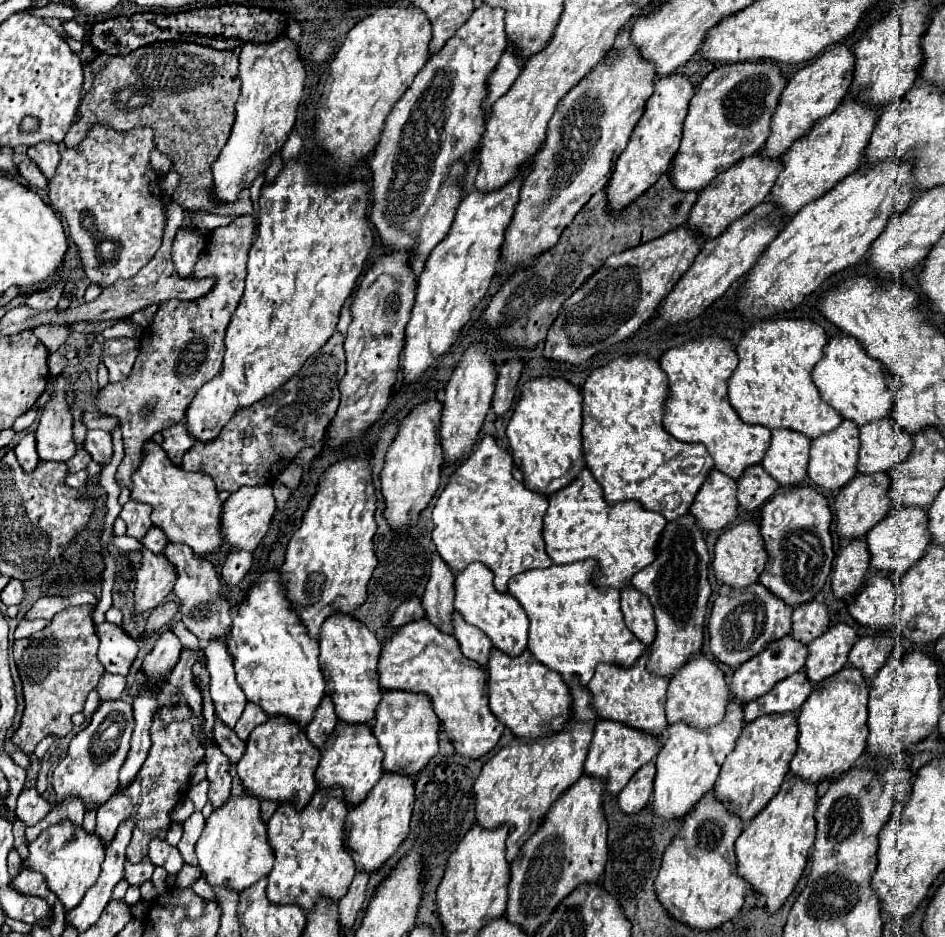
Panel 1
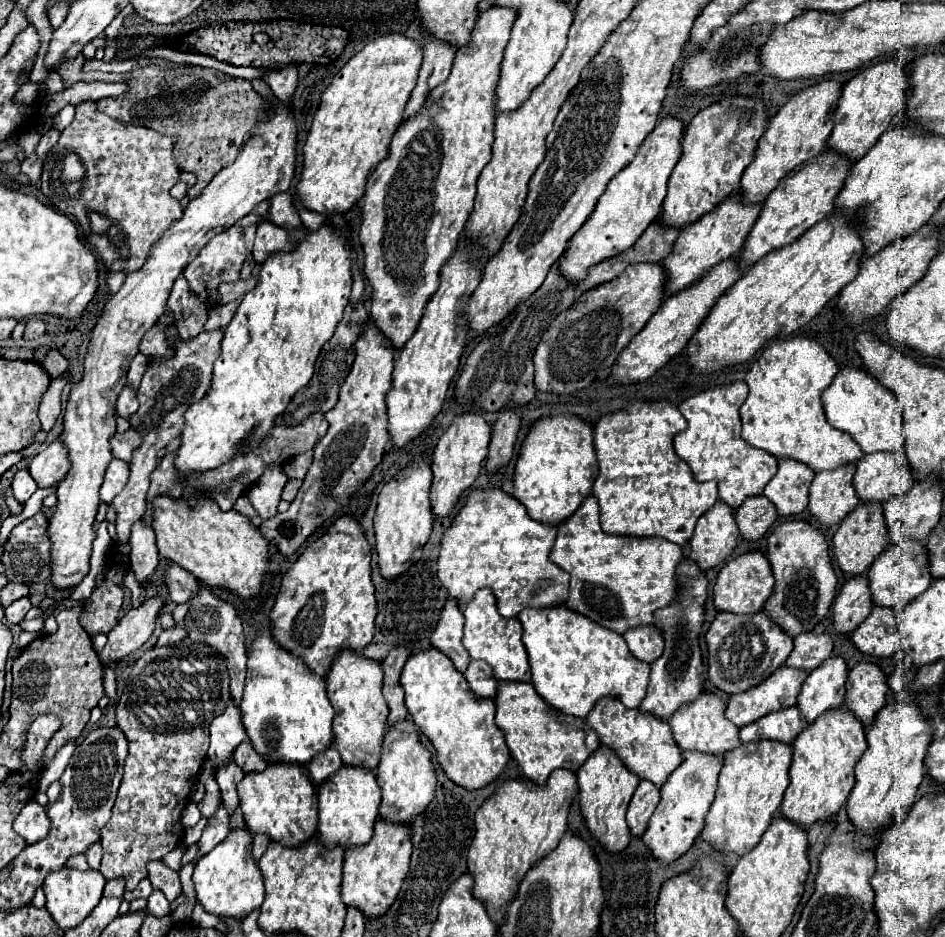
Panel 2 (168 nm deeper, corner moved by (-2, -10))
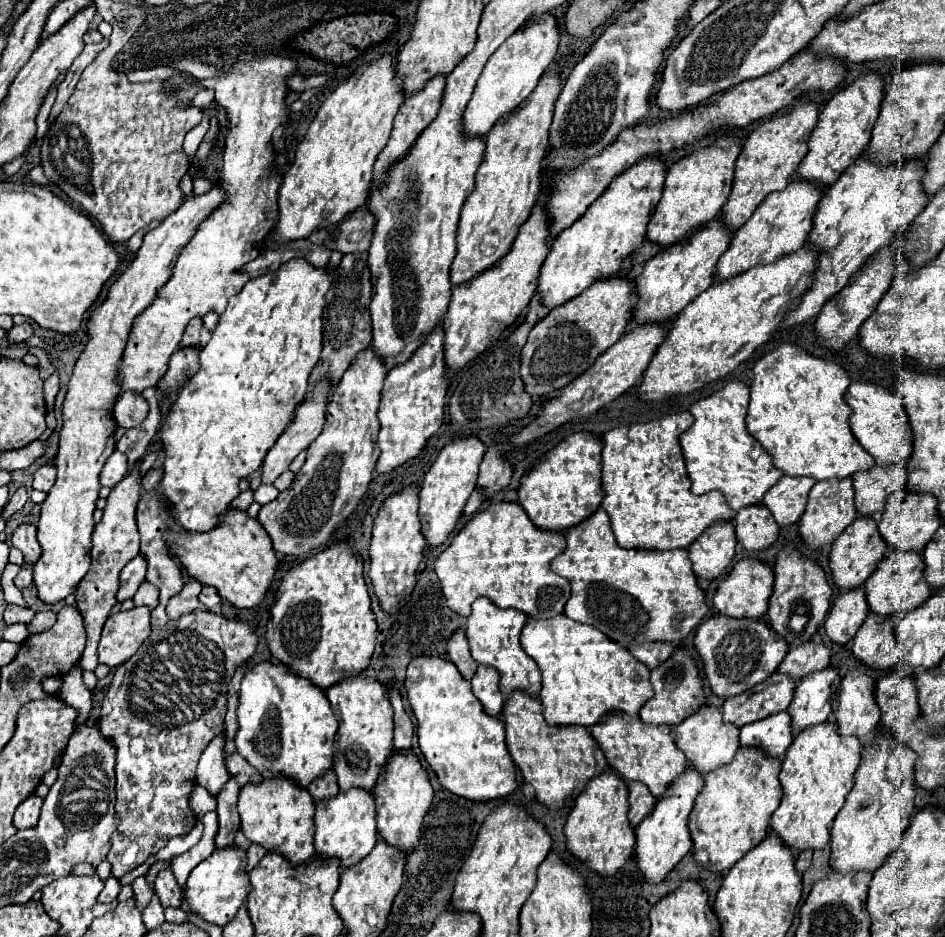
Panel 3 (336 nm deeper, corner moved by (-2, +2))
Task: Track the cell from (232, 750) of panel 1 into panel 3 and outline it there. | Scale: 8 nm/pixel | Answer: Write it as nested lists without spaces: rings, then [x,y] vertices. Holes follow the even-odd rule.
[[[231,777],[217,795],[217,813],[219,813],[219,831],[215,837],[217,847],[233,845],[233,835],[239,829],[239,811],[237,811],[239,783]]]

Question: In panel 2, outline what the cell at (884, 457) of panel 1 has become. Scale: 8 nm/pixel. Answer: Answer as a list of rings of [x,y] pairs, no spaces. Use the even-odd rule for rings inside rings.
[[[869,453],[857,463],[857,471],[853,477],[853,487],[861,499],[861,503],[883,503],[891,497],[901,497],[911,489],[911,483],[915,483],[911,465],[905,455],[899,453]]]

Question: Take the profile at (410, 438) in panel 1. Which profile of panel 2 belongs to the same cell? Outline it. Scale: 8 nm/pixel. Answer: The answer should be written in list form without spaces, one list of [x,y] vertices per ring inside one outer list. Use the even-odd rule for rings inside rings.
[[[423,459],[423,461],[417,461],[413,465],[409,465],[405,471],[399,473],[397,479],[393,479],[391,483],[387,483],[379,495],[379,503],[377,503],[377,513],[375,513],[375,519],[373,519],[373,529],[375,529],[375,543],[377,543],[377,567],[379,567],[379,573],[381,577],[387,577],[387,581],[403,575],[409,565],[409,561],[413,561],[413,555],[417,549],[423,549],[423,545],[427,543],[429,535],[431,535],[431,527],[433,527],[433,513],[429,509],[429,487],[431,487],[431,481],[433,481],[433,473],[431,473],[431,467],[429,467],[429,459]]]

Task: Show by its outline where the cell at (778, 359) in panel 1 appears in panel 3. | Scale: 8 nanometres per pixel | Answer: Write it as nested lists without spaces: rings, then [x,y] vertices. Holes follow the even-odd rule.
[[[783,343],[783,345],[779,345],[777,349],[773,349],[773,351],[769,351],[767,355],[763,355],[763,357],[755,363],[753,373],[755,373],[755,377],[753,377],[753,381],[751,381],[751,401],[749,401],[749,409],[747,409],[745,423],[747,423],[747,429],[751,431],[751,435],[763,445],[763,449],[765,449],[769,455],[773,455],[773,463],[775,463],[781,471],[785,471],[787,475],[809,475],[809,477],[821,481],[821,479],[831,479],[831,477],[849,477],[849,475],[853,475],[855,471],[863,471],[863,469],[871,467],[871,465],[875,463],[875,459],[859,445],[859,441],[857,441],[855,435],[851,433],[851,427],[849,427],[851,409],[849,409],[849,407],[845,405],[845,401],[843,401],[843,393],[845,393],[847,387],[849,387],[849,375],[843,371],[843,367],[839,367],[837,363],[825,361],[825,359],[821,359],[821,357],[813,357],[813,355],[809,355],[803,347],[799,347],[799,345],[795,345],[795,343]]]

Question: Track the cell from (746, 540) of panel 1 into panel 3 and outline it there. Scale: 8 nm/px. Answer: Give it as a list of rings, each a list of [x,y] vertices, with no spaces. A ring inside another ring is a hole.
[[[745,557],[737,561],[731,571],[721,579],[713,605],[721,615],[731,617],[763,617],[769,607],[769,597],[773,593],[773,569],[769,563],[755,557]]]

